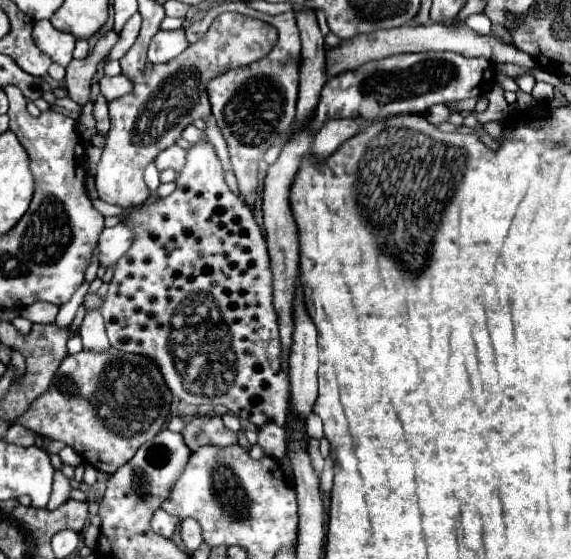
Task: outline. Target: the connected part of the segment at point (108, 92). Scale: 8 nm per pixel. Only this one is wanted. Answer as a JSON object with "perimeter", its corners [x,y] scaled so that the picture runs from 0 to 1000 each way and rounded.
{"perimeter":[[[208,132],[208,136],[180,136],[177,140],[177,168],[191,182],[215,172],[215,168],[222,168],[222,165],[229,165],[229,157],[233,157],[233,150],[222,136]]]}

